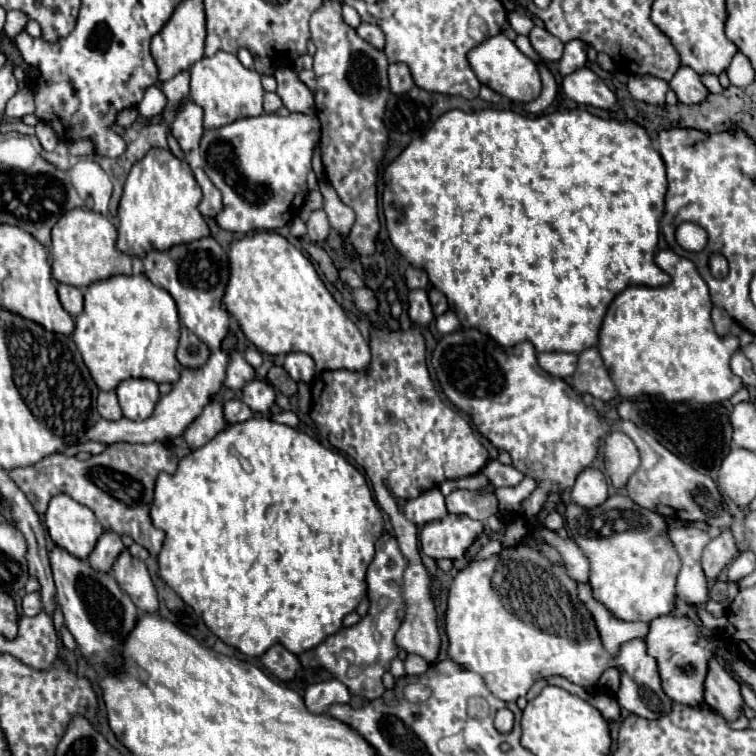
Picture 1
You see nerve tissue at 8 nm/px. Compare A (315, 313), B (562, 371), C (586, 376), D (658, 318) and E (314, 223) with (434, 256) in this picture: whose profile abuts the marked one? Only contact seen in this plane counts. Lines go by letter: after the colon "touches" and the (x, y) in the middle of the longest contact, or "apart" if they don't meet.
A: apart
B: touches (559, 351)
C: touches (586, 349)
D: touches (635, 285)
E: apart

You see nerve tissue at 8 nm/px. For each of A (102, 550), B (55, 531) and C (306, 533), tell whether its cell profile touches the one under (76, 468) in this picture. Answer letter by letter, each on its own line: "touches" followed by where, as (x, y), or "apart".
A: touches (113, 531)
B: touches (78, 503)
C: touches (152, 502)

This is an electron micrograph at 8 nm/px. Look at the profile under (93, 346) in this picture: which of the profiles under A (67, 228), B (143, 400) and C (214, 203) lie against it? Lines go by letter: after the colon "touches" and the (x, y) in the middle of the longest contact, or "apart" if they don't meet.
A: touches (106, 279)
B: touches (136, 377)
C: apart

